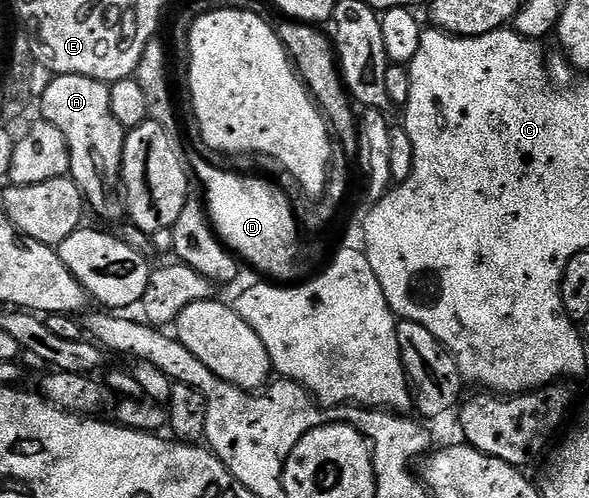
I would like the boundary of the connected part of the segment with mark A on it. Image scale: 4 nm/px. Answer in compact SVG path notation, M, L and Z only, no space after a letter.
M80 74L55 75L41 96L41 119L56 126L68 142L70 171L76 187L82 191L85 203L102 220L121 221L126 216L126 197L122 186L122 151L127 129L112 118L110 85Z

